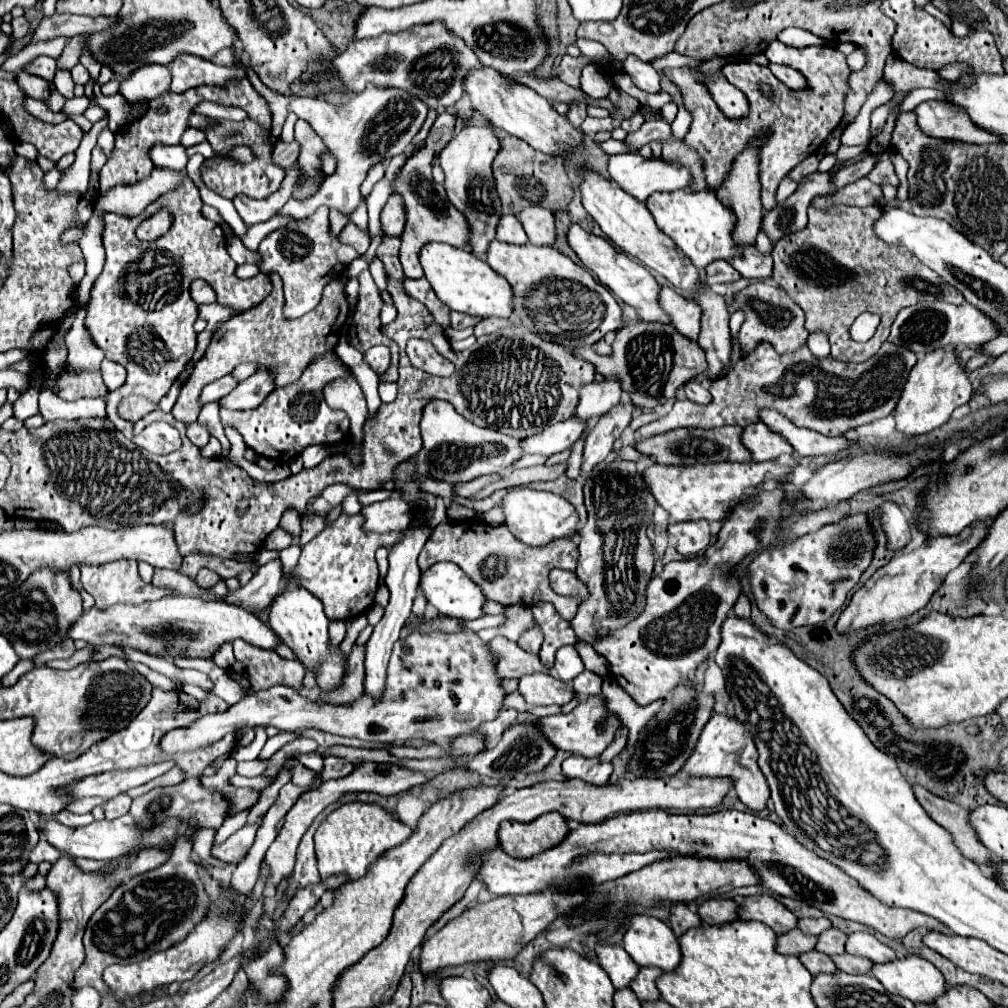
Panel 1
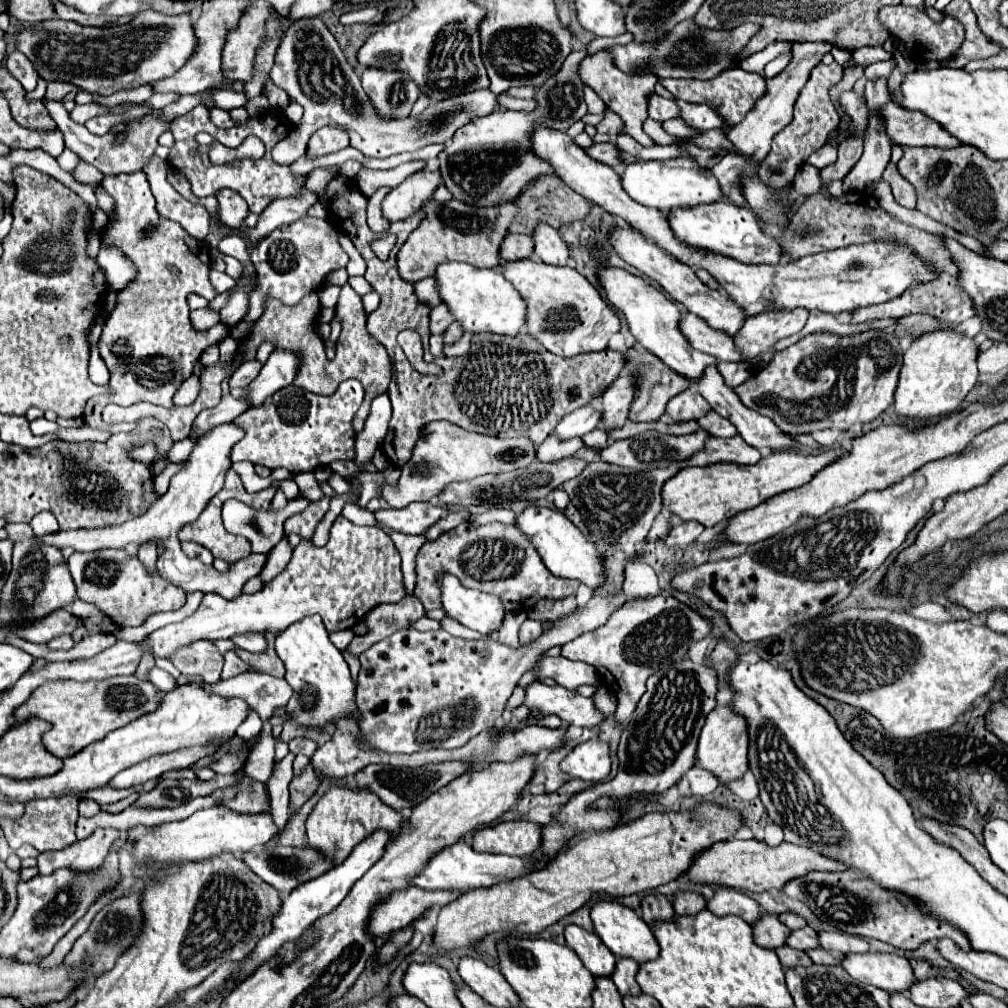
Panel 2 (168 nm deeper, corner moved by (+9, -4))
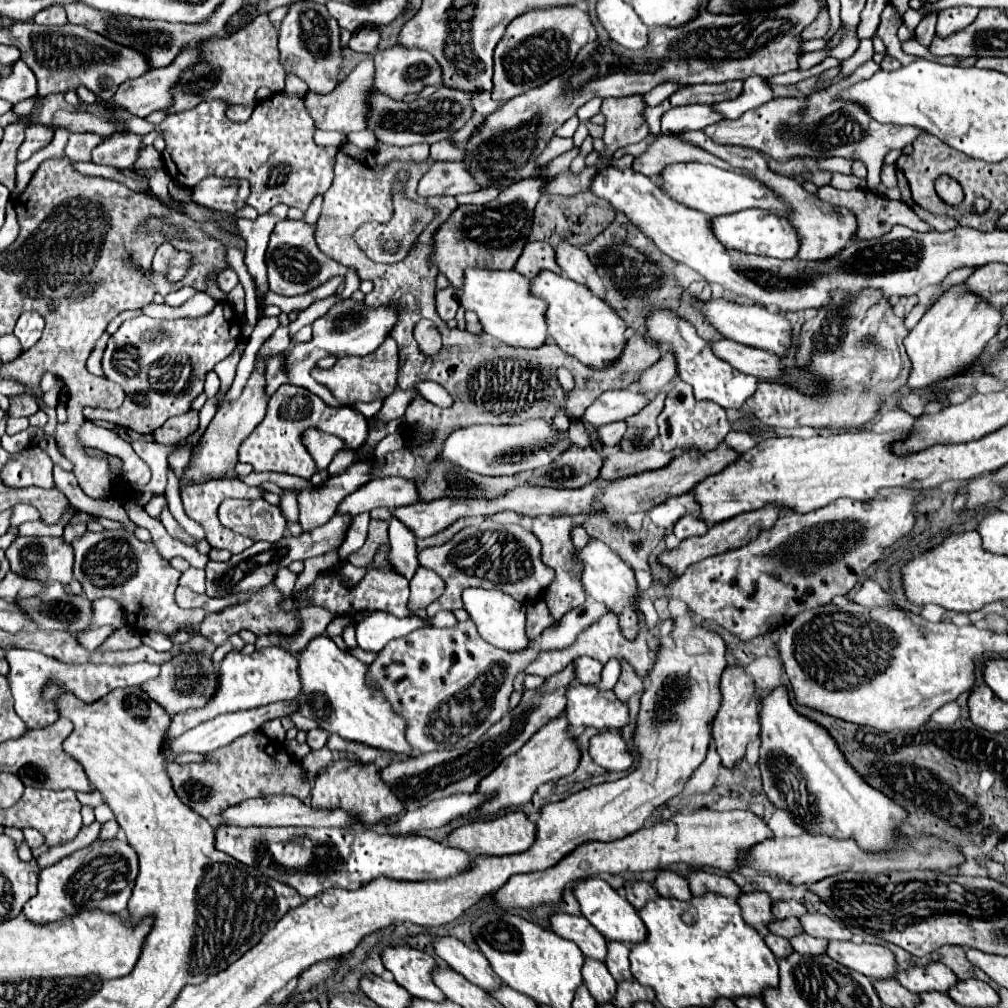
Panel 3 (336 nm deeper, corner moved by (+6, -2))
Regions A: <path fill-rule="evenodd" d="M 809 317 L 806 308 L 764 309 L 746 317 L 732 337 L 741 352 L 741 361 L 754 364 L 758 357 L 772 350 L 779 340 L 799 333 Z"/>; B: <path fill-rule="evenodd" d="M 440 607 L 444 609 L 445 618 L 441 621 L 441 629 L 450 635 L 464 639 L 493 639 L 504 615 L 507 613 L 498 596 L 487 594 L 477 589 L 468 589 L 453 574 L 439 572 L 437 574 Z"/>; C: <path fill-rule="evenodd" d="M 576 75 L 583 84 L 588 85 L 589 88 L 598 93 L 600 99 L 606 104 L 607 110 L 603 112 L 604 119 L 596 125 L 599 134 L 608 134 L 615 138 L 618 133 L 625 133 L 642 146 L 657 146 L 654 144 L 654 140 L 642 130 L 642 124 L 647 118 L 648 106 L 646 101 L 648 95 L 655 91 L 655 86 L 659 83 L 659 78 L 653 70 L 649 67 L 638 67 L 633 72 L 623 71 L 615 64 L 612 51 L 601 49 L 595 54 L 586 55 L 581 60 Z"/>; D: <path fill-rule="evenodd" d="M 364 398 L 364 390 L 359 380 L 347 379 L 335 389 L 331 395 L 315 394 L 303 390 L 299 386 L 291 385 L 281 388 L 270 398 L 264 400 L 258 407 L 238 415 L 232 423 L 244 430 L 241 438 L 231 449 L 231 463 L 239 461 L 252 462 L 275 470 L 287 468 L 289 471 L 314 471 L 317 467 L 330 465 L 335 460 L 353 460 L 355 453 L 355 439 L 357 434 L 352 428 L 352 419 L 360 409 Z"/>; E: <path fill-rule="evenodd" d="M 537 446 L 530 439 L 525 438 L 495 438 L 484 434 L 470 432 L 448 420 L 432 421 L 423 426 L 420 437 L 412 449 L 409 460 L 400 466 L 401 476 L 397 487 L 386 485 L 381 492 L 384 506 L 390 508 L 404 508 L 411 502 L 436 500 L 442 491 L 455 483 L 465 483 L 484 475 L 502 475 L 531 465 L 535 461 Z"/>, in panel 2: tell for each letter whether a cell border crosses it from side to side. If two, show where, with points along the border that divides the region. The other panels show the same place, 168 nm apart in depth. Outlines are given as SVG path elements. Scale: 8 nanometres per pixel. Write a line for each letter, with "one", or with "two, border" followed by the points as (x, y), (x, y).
A: one
B: two, border (445, 616), (448, 615), (466, 627), (476, 629), (482, 633), (492, 632), (495, 634)
C: two, border (607, 109), (611, 109), (622, 120), (623, 127), (621, 132)
D: one
E: one

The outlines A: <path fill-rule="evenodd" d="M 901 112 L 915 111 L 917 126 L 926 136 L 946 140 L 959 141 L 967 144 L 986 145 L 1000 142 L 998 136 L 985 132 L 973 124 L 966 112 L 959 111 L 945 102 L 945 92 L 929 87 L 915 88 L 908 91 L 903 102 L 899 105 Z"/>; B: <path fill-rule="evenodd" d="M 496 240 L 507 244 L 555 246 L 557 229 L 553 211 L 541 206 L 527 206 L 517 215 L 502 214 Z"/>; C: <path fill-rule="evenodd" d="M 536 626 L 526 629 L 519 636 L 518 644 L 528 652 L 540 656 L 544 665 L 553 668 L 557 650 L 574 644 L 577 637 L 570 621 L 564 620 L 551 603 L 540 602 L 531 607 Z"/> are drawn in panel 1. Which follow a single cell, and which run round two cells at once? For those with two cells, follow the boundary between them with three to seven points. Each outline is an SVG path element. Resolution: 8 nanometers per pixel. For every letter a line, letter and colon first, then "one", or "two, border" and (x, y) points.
A: two, border (944, 101), (935, 98), (927, 99), (922, 101), (914, 110)
B: two, border (516, 215), (523, 229), (529, 242)
C: two, border (536, 627), (543, 634), (543, 640), (538, 653)

